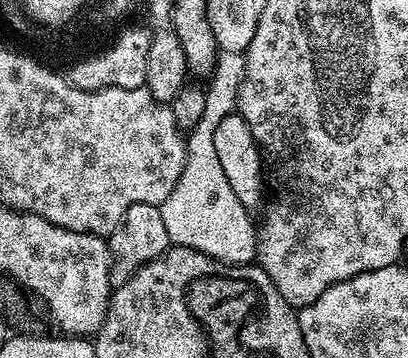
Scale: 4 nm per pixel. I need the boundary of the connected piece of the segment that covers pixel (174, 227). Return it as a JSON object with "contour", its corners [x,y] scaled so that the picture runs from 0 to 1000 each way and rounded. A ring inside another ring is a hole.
{"contour":[[[549,142],[527,176],[527,207],[505,235],[502,310],[493,332],[456,380],[458,447],[453,472],[424,517],[424,539],[387,570],[395,617],[404,617],[404,651],[414,651],[431,690],[461,690],[510,712],[544,735],[605,740],[630,712],[630,634],[615,609],[618,592],[591,573],[581,539],[551,497],[551,472],[542,472],[542,447],[532,439],[532,413],[522,405],[522,377],[532,349],[554,321],[578,307],[586,282],[586,243],[600,215],[603,162],[583,142]]]}

